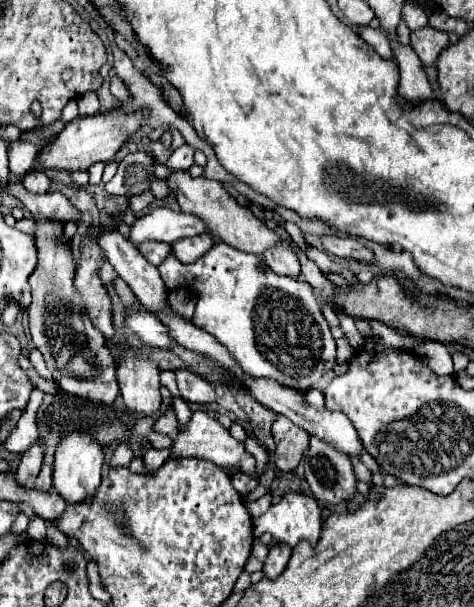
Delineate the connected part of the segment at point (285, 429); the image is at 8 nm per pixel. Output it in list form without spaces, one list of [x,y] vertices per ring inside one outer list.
[[[278,415],[278,419],[274,421],[272,435],[276,441],[276,455],[274,455],[276,467],[280,471],[296,469],[306,447],[310,445],[310,435],[300,427],[296,427],[284,415]]]

